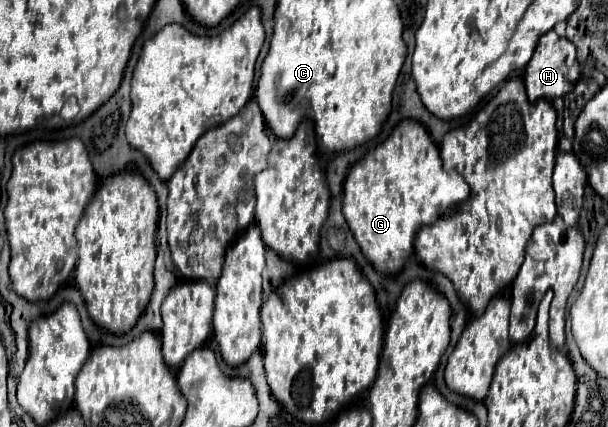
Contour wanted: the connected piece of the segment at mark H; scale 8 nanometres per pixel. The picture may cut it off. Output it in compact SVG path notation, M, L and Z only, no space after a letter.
M556 31L544 33L536 43L534 55L532 55L530 63L526 65L526 73L524 73L524 85L526 85L526 93L528 93L530 101L554 99L554 97L566 95L570 89L574 89L574 85L582 77L582 71L578 65L580 63L576 59L576 49L566 37L556 35Z

